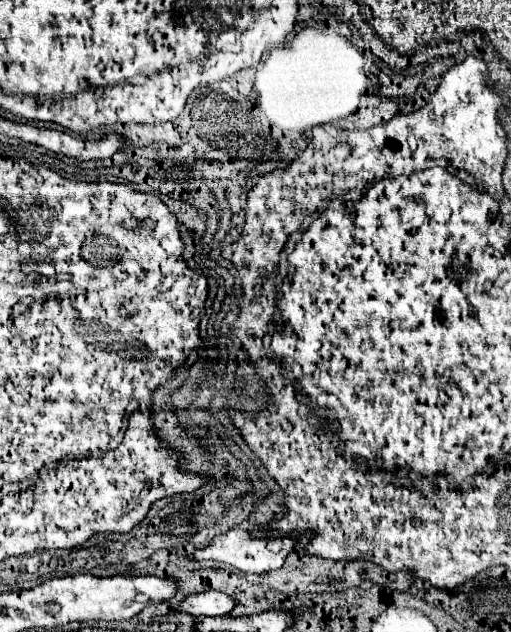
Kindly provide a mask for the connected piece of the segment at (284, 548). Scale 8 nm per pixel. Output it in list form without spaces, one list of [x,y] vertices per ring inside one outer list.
[[[234,528],[234,530],[228,530],[224,534],[214,536],[212,542],[206,548],[196,550],[188,558],[194,560],[194,562],[204,562],[204,560],[224,562],[224,564],[230,564],[230,566],[238,568],[240,572],[270,572],[270,570],[276,570],[284,564],[286,554],[290,552],[288,546],[290,546],[290,550],[294,548],[292,538],[290,538],[290,542],[288,542],[288,538],[254,538],[246,530]]]

